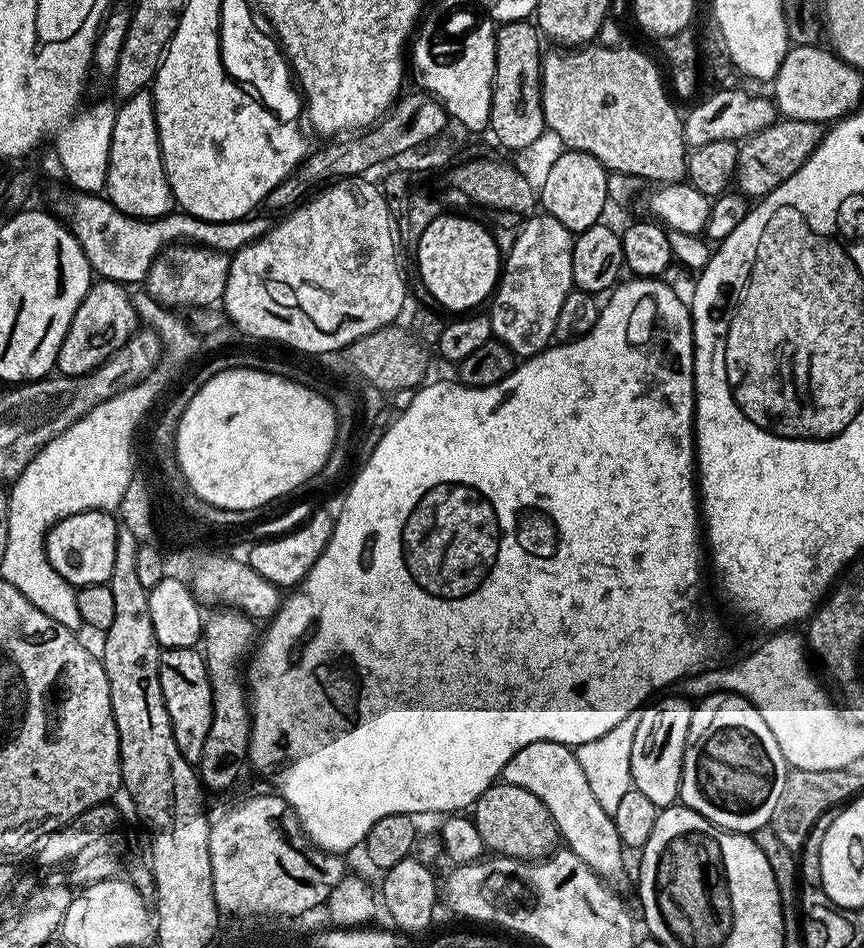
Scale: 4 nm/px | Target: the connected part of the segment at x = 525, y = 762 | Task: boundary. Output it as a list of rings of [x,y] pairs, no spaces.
[[[530,742],[530,746],[522,746],[522,750],[506,762],[502,780],[506,784],[522,786],[522,790],[530,790],[530,794],[542,798],[542,802],[546,802],[546,810],[550,810],[550,818],[554,818],[558,826],[567,851],[578,854],[578,858],[582,858],[582,862],[586,862],[590,870],[597,872],[604,881],[613,882],[623,874],[624,843],[618,838],[612,816],[598,806],[598,798],[594,798],[590,790],[590,781],[582,766],[578,766],[575,751],[569,745]]]

